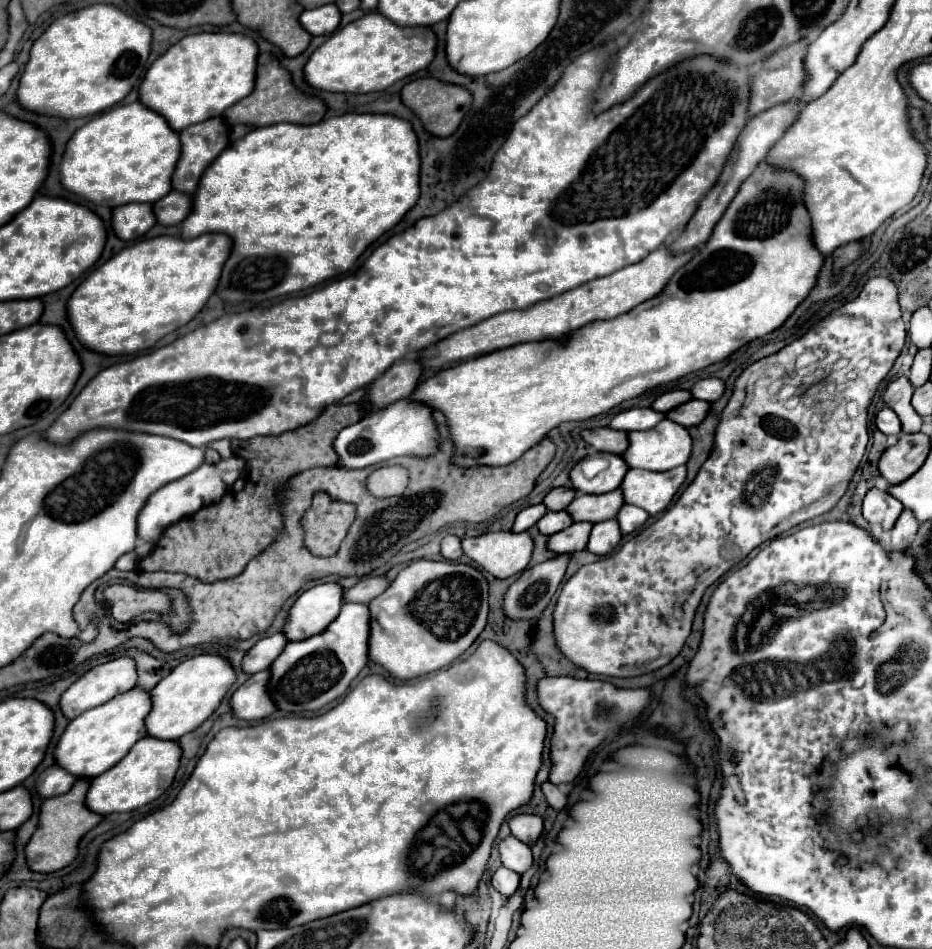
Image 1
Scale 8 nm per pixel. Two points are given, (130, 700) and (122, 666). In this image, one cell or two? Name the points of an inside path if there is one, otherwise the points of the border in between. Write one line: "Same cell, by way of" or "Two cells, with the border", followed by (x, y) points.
Two cells, with the border (70, 720), (76, 719), (85, 711), (99, 707), (99, 705), (104, 705), (113, 697), (125, 693), (125, 691), (133, 690), (137, 686)

